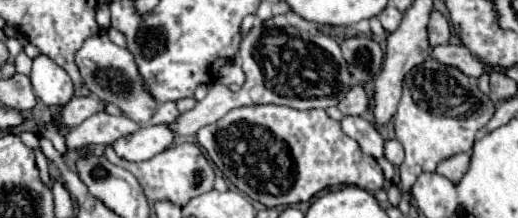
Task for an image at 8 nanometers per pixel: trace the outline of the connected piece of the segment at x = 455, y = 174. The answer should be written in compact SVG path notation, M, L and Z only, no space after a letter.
M467 153L453 155L453 157L449 157L449 159L445 159L445 161L439 163L437 173L443 175L443 177L447 177L451 183L457 185L463 179L463 175L467 173L467 169L469 169L469 161L471 161L471 157Z

